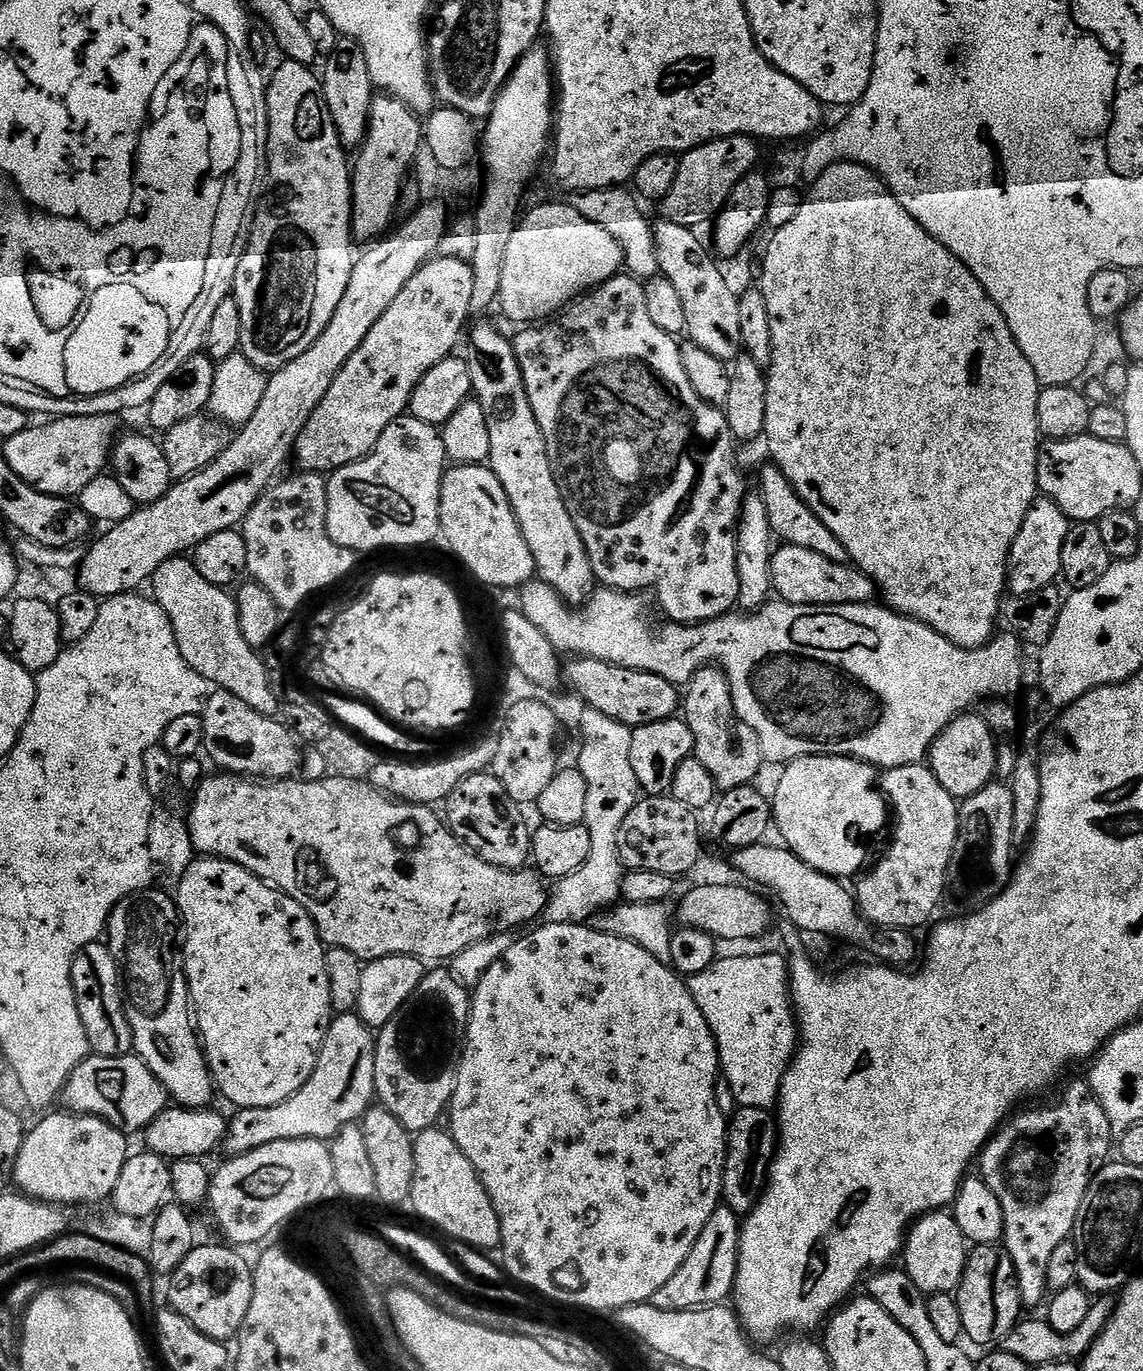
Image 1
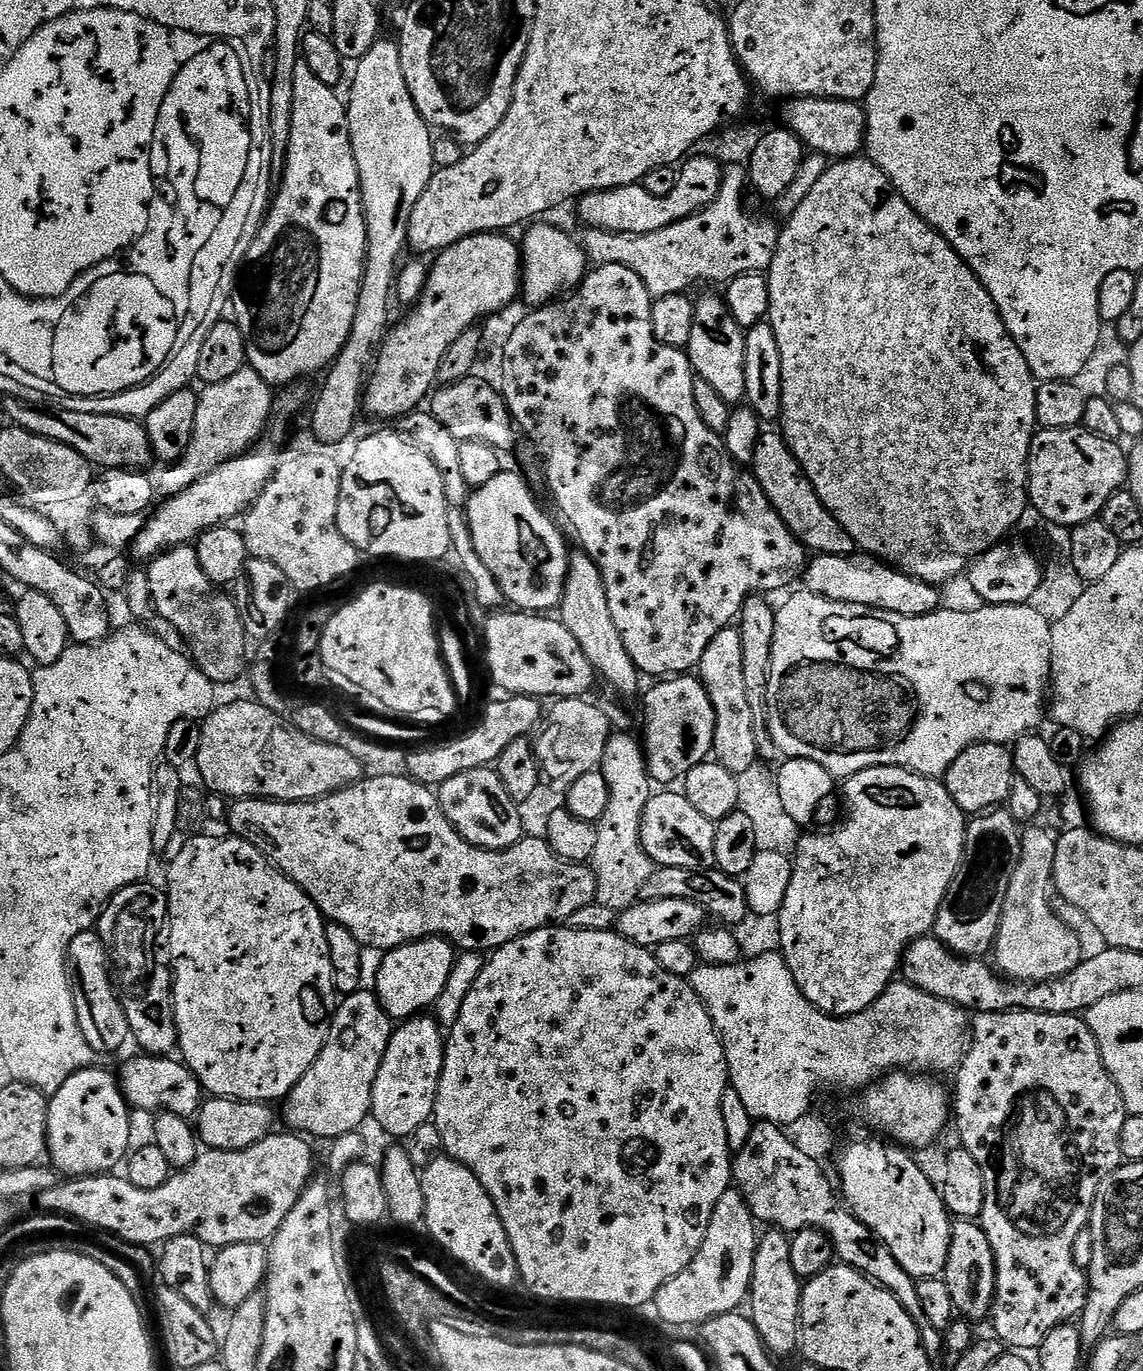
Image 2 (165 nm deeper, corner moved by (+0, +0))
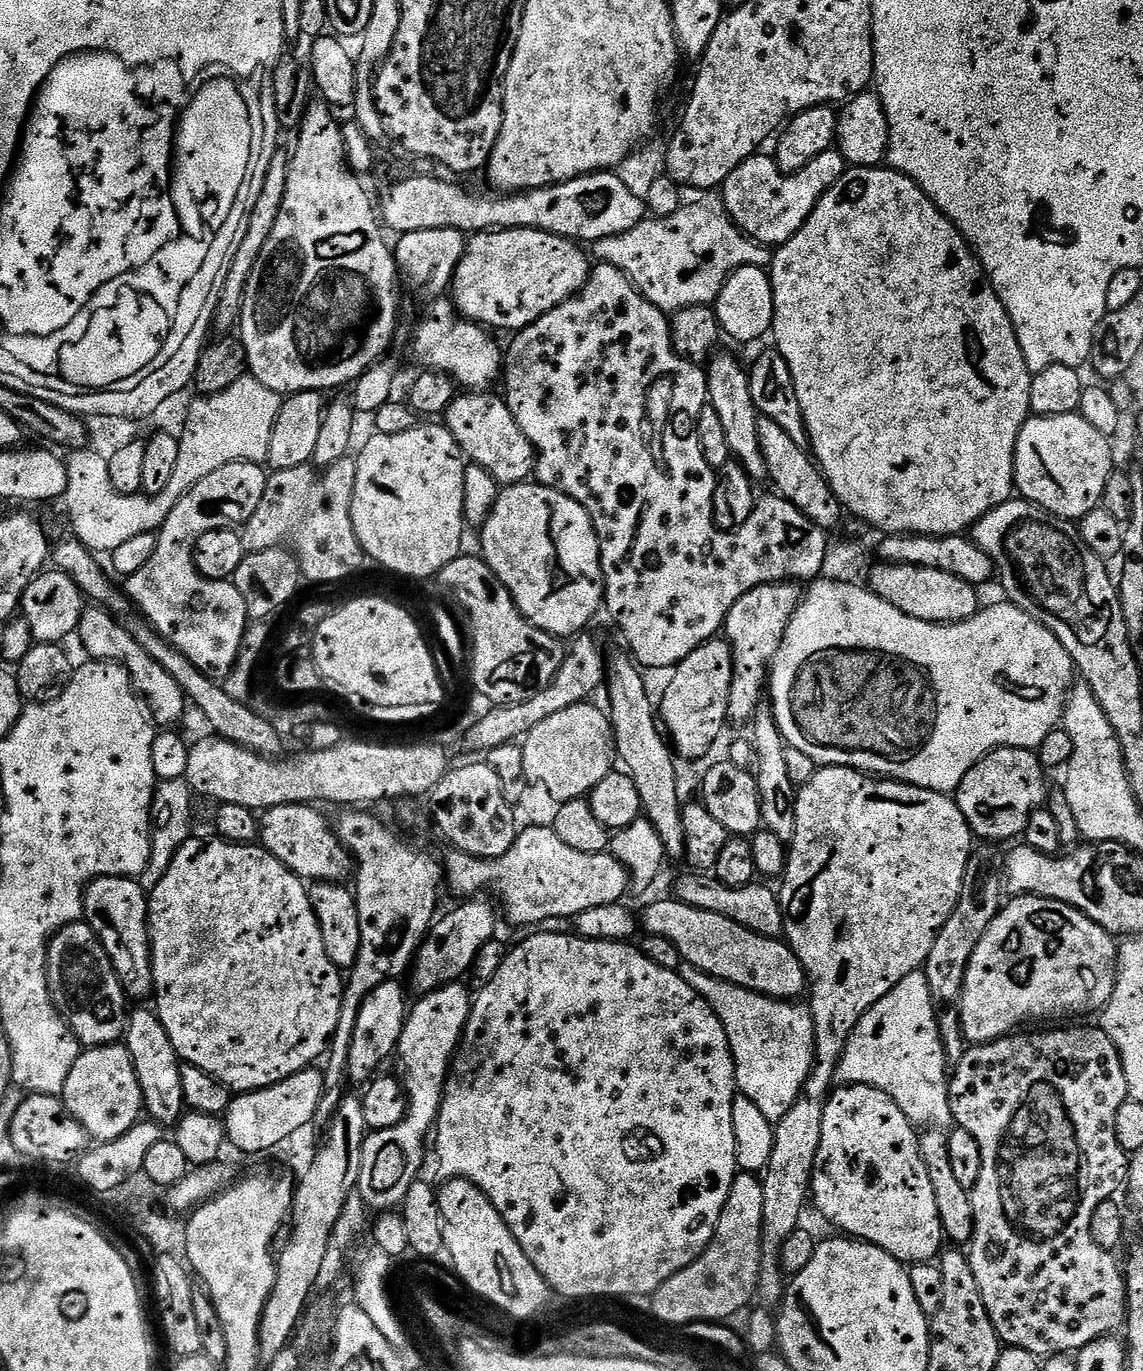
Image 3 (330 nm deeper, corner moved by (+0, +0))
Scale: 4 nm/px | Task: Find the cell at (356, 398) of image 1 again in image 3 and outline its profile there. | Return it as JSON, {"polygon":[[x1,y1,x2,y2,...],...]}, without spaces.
{"polygon":[[504,226,499,230,491,232,478,232,467,237,464,245,464,257,462,262,458,262,458,270,452,279,452,287,450,289,451,299,454,301,454,307,465,320,470,320,474,324,481,325,489,330,497,330,496,328,505,328,508,334,515,334,523,330,526,326,530,326,534,322,538,322,538,318,542,318,542,314,546,314,550,310,554,310,554,306,558,306,562,302,566,302,576,293,586,286,588,275,593,270,594,264,588,256,583,252,581,245,575,240,569,240,567,236,557,236,554,232,543,232,531,226]]}

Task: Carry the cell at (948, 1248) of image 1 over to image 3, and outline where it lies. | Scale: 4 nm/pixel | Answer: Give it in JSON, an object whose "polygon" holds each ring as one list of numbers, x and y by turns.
{"polygon":[[846,1084,829,1095,822,1114,822,1142,812,1171,810,1200,834,1227,844,1231,841,1233,886,1250,905,1266,935,1261,945,1247,944,1227,938,1218,926,1162,920,1157,917,1129,891,1098,874,1086]]}

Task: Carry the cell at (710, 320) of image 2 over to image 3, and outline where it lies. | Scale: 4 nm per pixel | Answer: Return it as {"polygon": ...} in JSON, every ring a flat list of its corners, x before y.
{"polygon":[[716,354,707,361,708,404,718,414,722,427,726,430,726,443,729,444,733,457,740,461,746,474,753,482,763,481,768,475,764,451,758,442,758,422,761,415,756,411,754,398,750,394,749,373,740,369,740,364,732,356]]}

